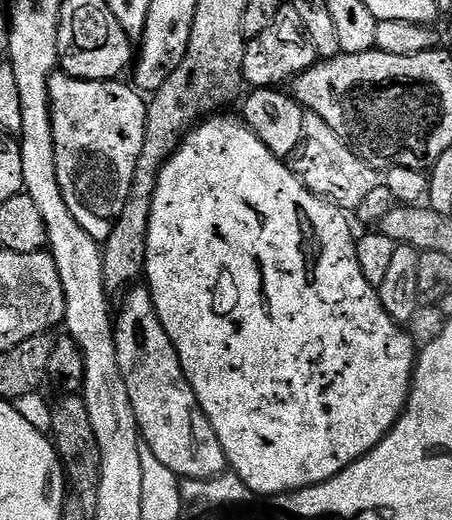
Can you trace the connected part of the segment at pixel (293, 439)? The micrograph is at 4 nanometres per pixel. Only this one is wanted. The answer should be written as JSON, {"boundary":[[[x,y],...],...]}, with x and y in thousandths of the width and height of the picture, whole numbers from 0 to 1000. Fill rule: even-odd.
{"boundary":[[[487,217],[476,225],[462,225],[449,237],[427,244],[407,262],[398,281],[363,312],[363,321],[356,325],[354,338],[345,350],[345,367],[336,375],[327,469],[323,471],[323,494],[319,496],[323,550],[332,565],[336,565],[341,594],[358,617],[358,633],[367,633],[367,640],[394,679],[394,694],[403,702],[412,733],[425,744],[425,754],[447,787],[447,794],[460,806],[462,817],[473,825],[473,833],[500,871],[511,912],[527,915],[555,940],[560,954],[566,956],[575,956],[575,952],[602,952],[600,956],[635,952],[639,944],[666,944],[670,937],[692,937],[706,929],[721,927],[721,923],[748,910],[757,910],[757,902],[765,902],[783,887],[792,887],[803,875],[819,871],[819,863],[827,863],[850,846],[854,833],[876,813],[885,792],[892,790],[900,775],[923,677],[916,673],[916,667],[912,675],[912,652],[894,638],[900,635],[887,623],[874,621],[863,606],[845,594],[845,579],[834,554],[819,550],[810,540],[810,533],[801,533],[801,517],[792,510],[792,494],[788,492],[788,460],[783,450],[779,452],[779,437],[770,431],[768,419],[772,421],[772,415],[754,400],[746,398],[741,390],[690,371],[655,338],[648,323],[633,317],[631,308],[619,306],[606,294],[597,294],[597,287],[588,287],[588,279],[580,279],[580,271],[571,271],[566,258],[544,242],[538,227],[522,225],[522,229],[511,229],[504,217]]]}

